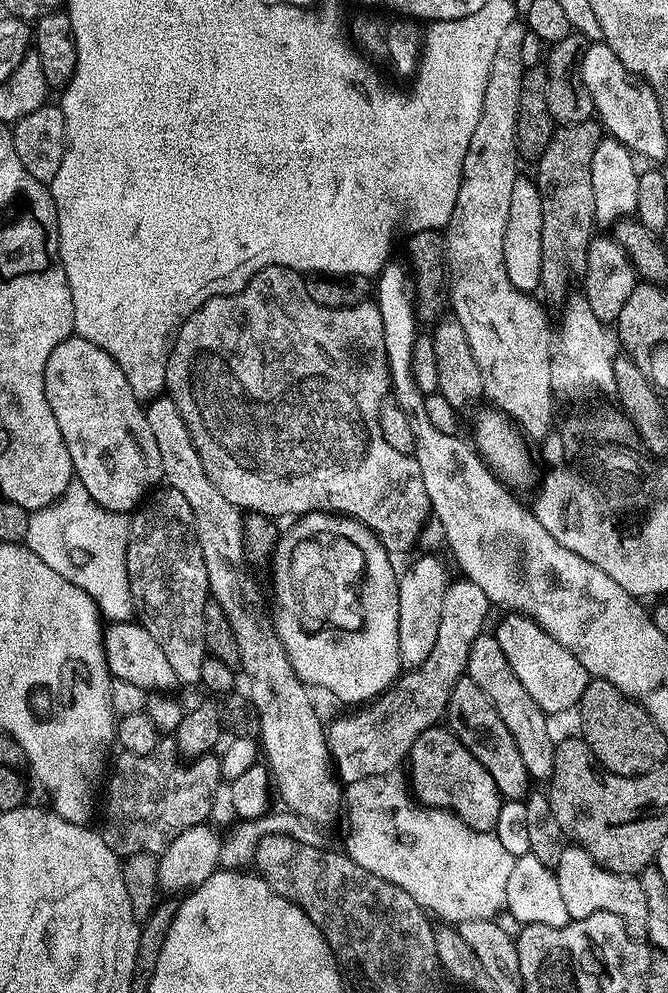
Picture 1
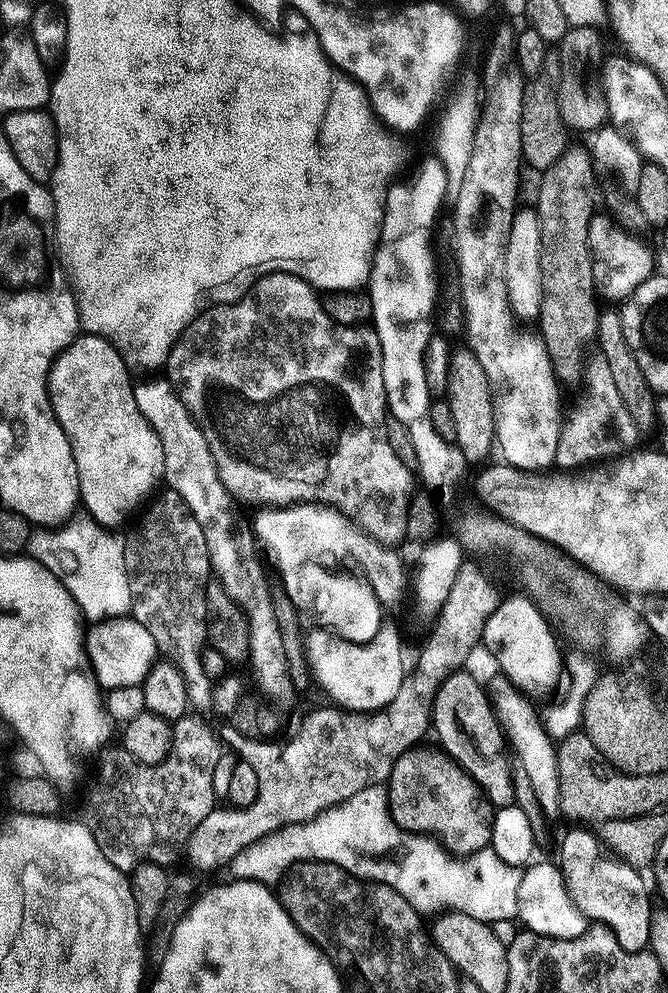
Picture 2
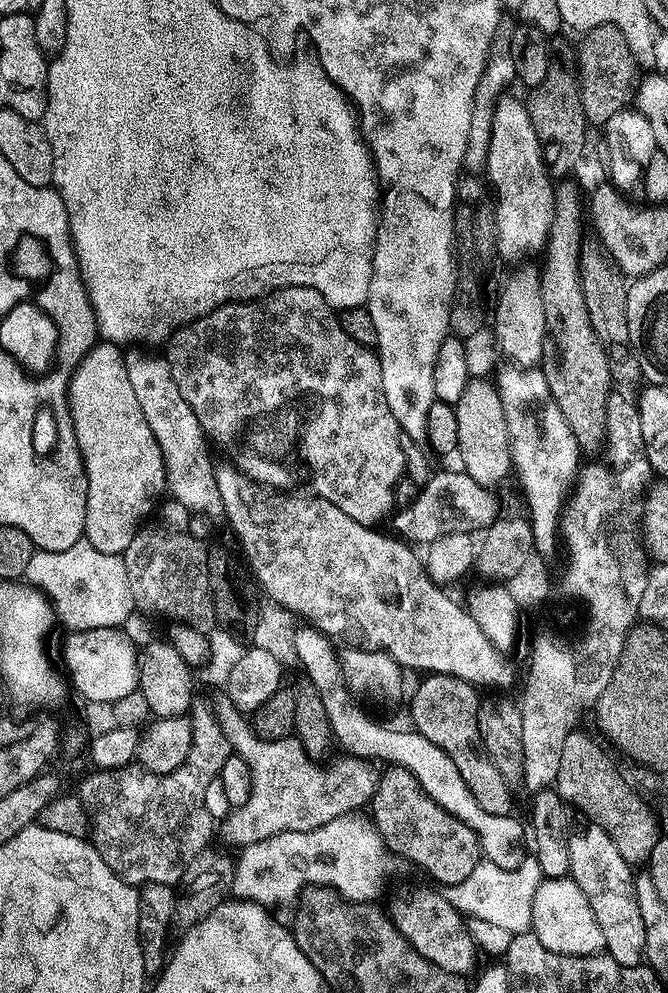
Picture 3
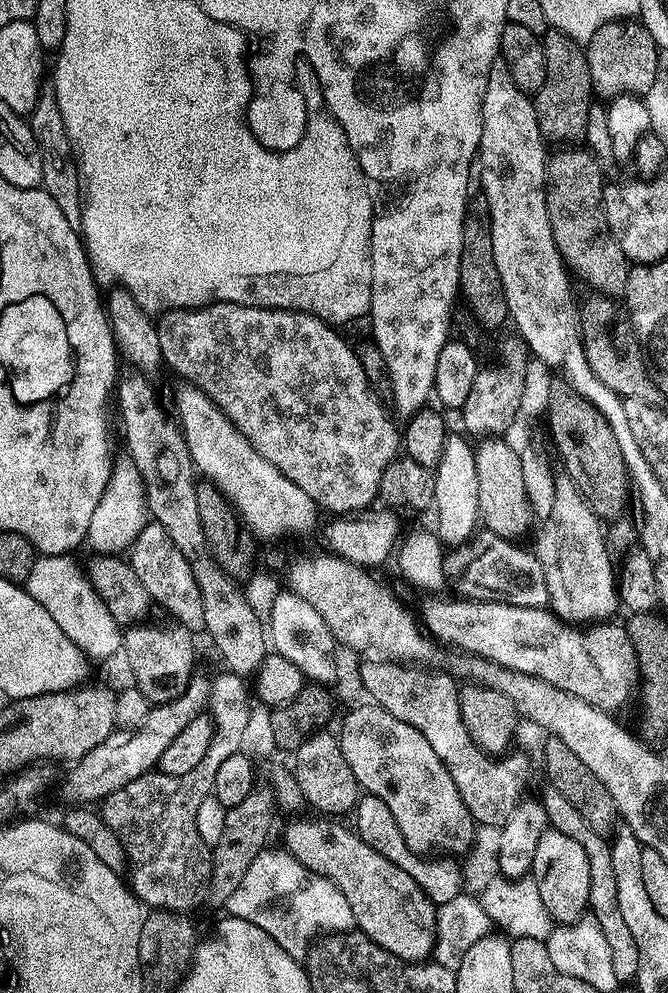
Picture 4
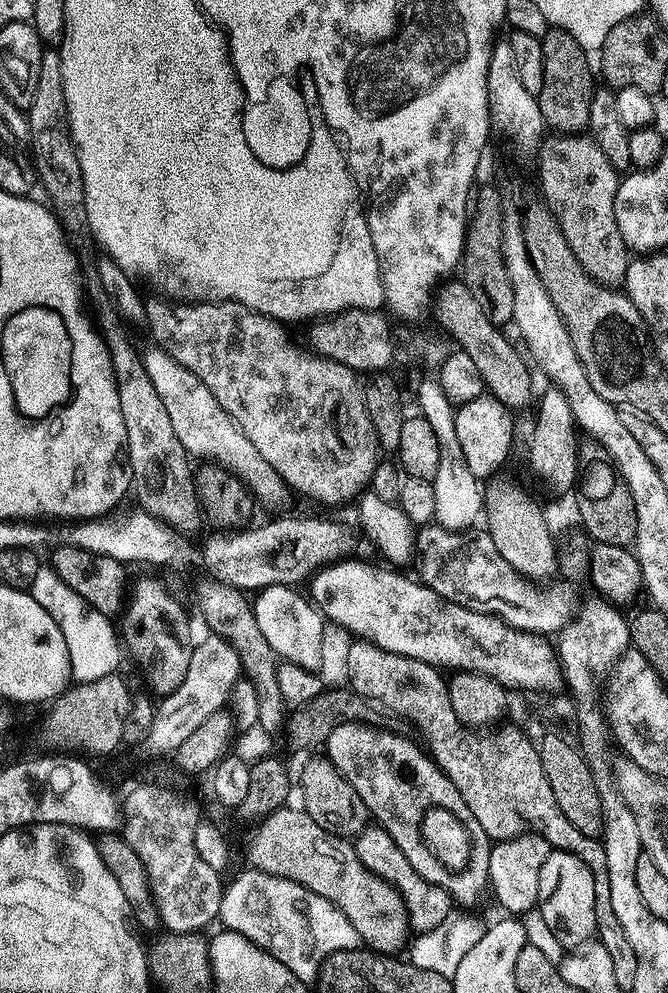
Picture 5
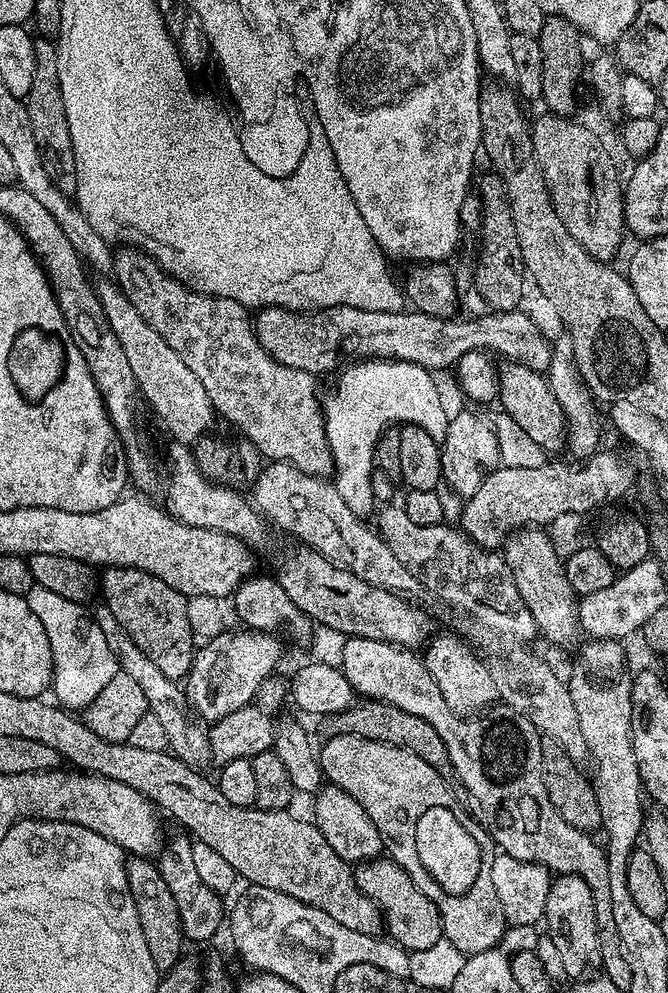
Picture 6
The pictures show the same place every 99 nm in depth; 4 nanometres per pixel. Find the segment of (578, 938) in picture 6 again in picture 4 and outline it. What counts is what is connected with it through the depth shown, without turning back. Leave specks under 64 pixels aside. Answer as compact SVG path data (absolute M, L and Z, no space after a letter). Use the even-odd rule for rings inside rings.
M549 826L542 834L542 838L538 838L538 846L534 850L532 872L538 890L542 894L542 902L553 921L571 922L585 913L590 898L590 862L586 850L576 841L575 836L567 836L562 834L562 830Z

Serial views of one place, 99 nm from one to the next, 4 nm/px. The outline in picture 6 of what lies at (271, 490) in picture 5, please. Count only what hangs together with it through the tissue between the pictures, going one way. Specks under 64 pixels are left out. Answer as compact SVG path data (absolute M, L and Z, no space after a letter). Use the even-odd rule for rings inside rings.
M100 278L94 284L98 298L102 302L102 310L106 310L106 322L110 322L110 330L118 334L118 343L122 345L122 351L126 353L126 362L130 362L130 370L134 370L136 387L142 397L143 403L148 404L160 415L162 423L168 427L171 439L176 442L195 442L209 431L214 417L214 409L210 402L210 394L206 394L206 386L198 382L194 370L170 350L170 346L134 310L134 302L126 298L126 294L120 289L119 284L108 278Z

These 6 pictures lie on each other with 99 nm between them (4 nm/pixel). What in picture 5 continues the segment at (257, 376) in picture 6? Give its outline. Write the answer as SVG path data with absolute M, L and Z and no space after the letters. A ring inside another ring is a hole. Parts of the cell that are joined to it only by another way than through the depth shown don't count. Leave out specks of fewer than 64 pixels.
M149 299L144 306L146 329L156 339L153 340L155 347L169 352L201 380L206 390L218 398L218 406L234 418L242 434L246 434L258 454L278 470L293 493L301 492L324 504L344 504L347 500L355 501L367 489L364 487L376 472L378 443L366 410L361 377L355 371L341 361L295 344L281 321L272 320L233 300L205 304L155 299Z

